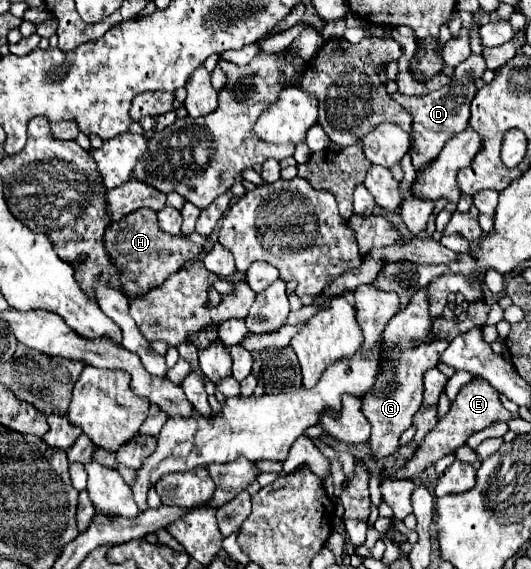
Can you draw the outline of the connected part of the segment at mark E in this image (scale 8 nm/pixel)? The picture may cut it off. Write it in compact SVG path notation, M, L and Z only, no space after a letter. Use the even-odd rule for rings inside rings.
M474 377L470 383L466 383L456 399L452 401L450 405L450 411L436 423L436 427L424 437L424 441L420 443L418 451L414 453L412 461L408 461L406 467L402 467L400 473L396 473L396 477L400 479L410 479L414 475L418 475L424 467L436 463L440 457L446 457L450 453L454 453L458 447L462 447L466 443L466 439L482 429L486 429L488 425L492 425L494 421L508 421L512 415L510 411L502 405L500 401L500 393L486 381L486 379L480 379L480 377Z

